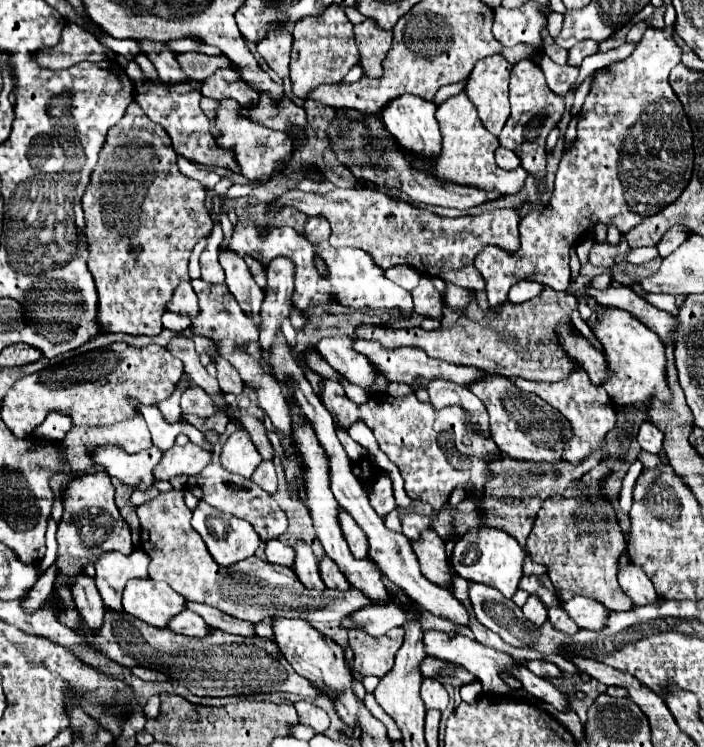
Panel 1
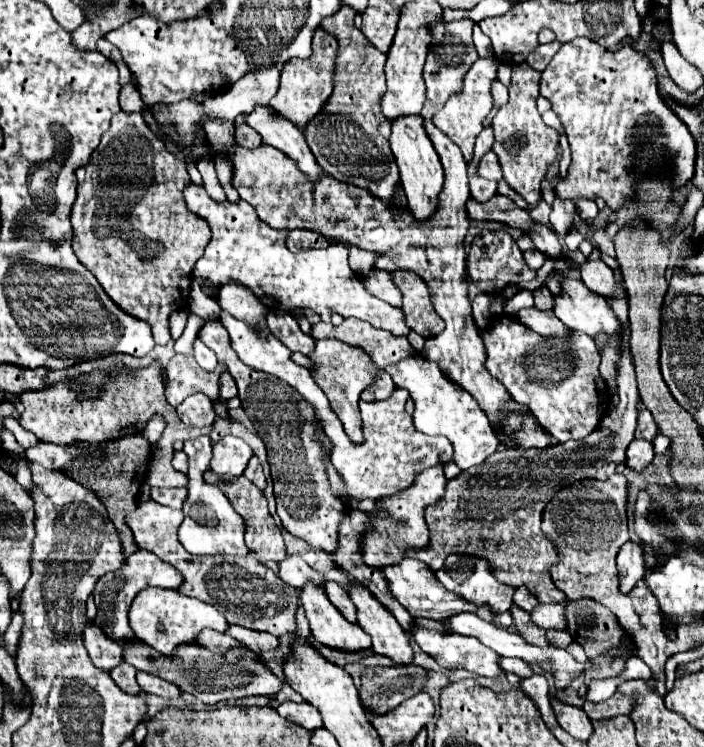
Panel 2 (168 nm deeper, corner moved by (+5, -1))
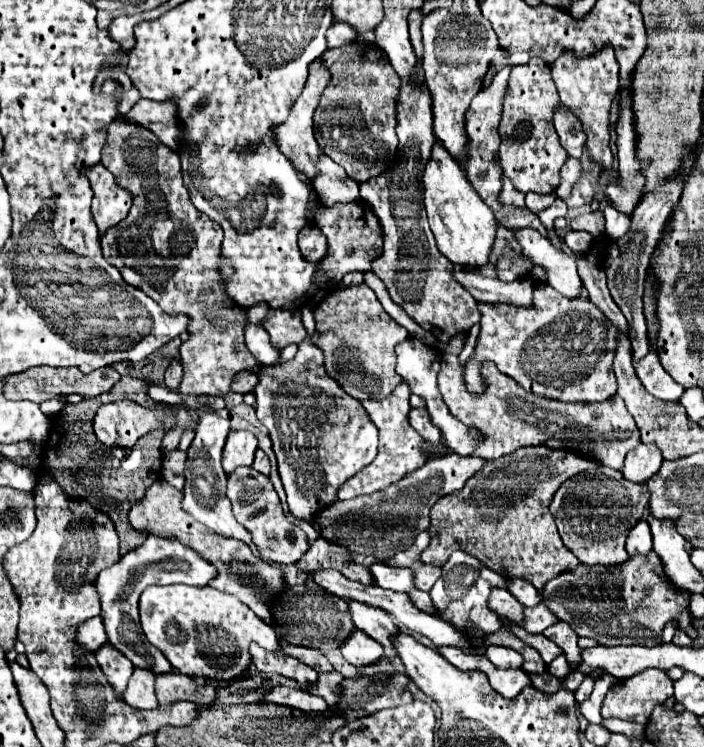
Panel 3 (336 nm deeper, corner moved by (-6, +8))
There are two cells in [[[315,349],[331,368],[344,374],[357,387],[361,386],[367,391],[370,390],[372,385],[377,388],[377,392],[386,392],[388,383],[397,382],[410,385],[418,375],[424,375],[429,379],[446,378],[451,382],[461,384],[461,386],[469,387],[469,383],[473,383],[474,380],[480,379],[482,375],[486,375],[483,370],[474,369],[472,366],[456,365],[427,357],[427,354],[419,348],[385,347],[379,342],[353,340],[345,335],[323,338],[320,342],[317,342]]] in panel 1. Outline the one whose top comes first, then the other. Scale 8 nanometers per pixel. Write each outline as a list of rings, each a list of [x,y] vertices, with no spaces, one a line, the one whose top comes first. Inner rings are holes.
[[[345,335],[329,336],[317,342],[315,349],[331,368],[344,374],[357,387],[361,386],[369,391],[373,385],[377,392],[386,392],[388,382],[371,368],[362,354],[351,349],[352,341]]]
[[[353,340],[351,349],[355,350],[358,354],[362,354],[362,357],[365,357],[366,361],[370,363],[371,368],[388,383],[397,382],[410,385],[415,377],[424,375],[424,377],[429,379],[446,378],[451,380],[451,382],[461,384],[461,386],[469,387],[469,383],[480,379],[482,375],[486,375],[483,370],[474,369],[472,366],[456,365],[427,357],[423,350],[415,347],[391,348],[371,340]]]

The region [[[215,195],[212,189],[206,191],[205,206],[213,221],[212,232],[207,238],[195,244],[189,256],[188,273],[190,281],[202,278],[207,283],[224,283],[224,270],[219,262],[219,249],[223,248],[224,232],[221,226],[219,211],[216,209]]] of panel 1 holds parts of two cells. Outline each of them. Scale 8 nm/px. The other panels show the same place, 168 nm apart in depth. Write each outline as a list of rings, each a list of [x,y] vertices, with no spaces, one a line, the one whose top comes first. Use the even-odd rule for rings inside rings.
[[[212,189],[206,191],[205,206],[213,221],[213,229],[207,240],[205,250],[201,252],[201,278],[207,283],[224,283],[224,270],[219,262],[219,249],[223,248],[224,232],[221,226],[219,211],[216,209],[215,195]]]
[[[209,236],[207,238],[203,238],[203,240],[199,240],[197,244],[195,244],[195,248],[193,249],[191,256],[189,256],[189,262],[188,262],[188,273],[190,276],[190,281],[197,280],[201,278],[201,267],[200,267],[200,256],[201,252],[205,250],[205,246],[207,244],[207,240],[209,239]]]

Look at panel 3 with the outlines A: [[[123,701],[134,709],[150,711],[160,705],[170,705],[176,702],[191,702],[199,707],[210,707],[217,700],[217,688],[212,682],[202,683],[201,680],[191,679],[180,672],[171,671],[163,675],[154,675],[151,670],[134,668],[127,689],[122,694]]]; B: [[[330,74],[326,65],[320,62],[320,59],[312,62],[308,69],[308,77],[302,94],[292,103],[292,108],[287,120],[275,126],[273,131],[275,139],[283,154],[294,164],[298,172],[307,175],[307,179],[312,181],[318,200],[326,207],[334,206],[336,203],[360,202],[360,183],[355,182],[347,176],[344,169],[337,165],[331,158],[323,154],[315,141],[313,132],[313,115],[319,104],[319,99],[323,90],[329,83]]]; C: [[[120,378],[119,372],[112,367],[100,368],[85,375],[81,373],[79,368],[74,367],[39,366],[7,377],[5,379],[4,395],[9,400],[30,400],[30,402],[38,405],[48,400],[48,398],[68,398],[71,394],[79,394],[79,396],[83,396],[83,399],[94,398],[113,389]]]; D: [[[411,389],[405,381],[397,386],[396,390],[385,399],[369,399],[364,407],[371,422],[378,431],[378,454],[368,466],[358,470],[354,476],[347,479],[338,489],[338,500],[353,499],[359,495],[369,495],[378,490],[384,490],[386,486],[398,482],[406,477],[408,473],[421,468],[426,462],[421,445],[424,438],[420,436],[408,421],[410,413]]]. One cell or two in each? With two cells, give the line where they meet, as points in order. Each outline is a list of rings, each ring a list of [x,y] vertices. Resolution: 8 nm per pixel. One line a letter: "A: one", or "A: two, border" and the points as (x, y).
A: two, border (156, 676), (154, 678), (154, 694), (159, 705)
B: two, border (322, 153), (317, 161), (318, 172), (313, 181)
C: one
D: one

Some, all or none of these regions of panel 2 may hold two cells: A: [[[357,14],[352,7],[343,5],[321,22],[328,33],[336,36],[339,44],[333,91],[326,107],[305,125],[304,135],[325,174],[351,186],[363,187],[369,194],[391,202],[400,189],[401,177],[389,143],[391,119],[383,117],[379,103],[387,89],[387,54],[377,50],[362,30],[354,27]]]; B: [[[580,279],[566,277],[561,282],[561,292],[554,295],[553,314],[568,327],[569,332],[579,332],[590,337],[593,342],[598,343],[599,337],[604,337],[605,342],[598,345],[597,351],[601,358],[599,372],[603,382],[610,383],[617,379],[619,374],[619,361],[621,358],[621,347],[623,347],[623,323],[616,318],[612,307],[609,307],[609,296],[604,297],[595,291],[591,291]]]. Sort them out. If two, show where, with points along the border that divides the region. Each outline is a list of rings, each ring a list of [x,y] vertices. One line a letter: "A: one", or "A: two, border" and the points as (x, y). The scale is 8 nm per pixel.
A: one
B: one

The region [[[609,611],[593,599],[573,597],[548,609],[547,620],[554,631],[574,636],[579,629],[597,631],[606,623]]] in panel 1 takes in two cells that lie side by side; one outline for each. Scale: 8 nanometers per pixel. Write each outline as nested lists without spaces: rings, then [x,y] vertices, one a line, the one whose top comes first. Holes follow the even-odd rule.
[[[573,597],[560,602],[561,609],[579,629],[597,631],[606,623],[609,611],[593,599]]]
[[[560,605],[548,609],[547,620],[549,624],[552,624],[552,629],[554,629],[554,631],[569,634],[569,636],[574,636],[574,634],[579,632],[579,627],[570,621],[566,613],[562,611]]]

